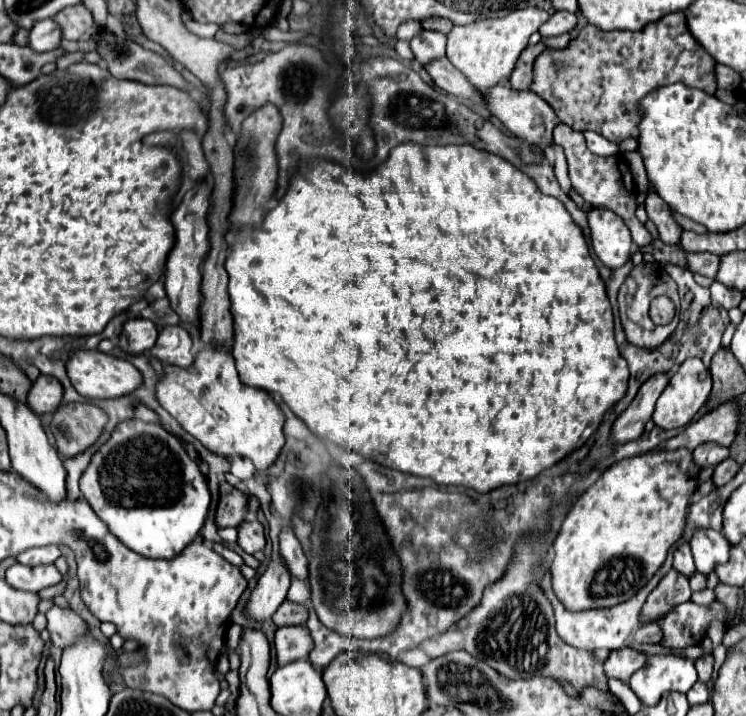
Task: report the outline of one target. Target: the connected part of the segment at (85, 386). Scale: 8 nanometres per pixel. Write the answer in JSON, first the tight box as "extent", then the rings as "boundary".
{"extent":[67,351,143,399],"boundary":[[[77,351],[67,363],[67,373],[73,383],[73,387],[89,399],[117,399],[127,395],[129,391],[133,393],[141,383],[143,375],[127,361],[121,357],[113,357],[101,351]]]}

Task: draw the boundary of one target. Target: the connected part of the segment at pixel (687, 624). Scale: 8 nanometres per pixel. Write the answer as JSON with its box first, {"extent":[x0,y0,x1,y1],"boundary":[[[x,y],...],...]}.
{"extent":[657,601,727,649],"boundary":[[[691,601],[677,605],[657,623],[661,625],[665,639],[661,645],[671,649],[685,649],[697,645],[705,637],[705,629],[713,619],[723,621],[727,617],[725,607],[715,601],[711,607],[701,607]]]}

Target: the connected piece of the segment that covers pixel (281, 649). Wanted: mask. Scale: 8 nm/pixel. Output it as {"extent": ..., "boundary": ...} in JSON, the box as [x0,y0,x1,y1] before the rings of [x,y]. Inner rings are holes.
{"extent":[275,625,313,665],"boundary":[[[305,625],[299,627],[279,627],[275,633],[275,651],[277,663],[287,665],[295,659],[303,659],[311,653],[313,641]]]}

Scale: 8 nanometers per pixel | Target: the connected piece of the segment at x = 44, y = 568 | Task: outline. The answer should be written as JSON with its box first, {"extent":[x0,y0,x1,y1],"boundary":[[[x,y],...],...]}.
{"extent":[5,563,63,593],"boundary":[[[15,563],[13,567],[7,569],[5,581],[15,587],[15,589],[23,589],[23,591],[31,591],[37,593],[45,587],[57,585],[63,579],[63,575],[57,571],[55,565],[41,565],[41,567],[25,567],[21,563]]]}

